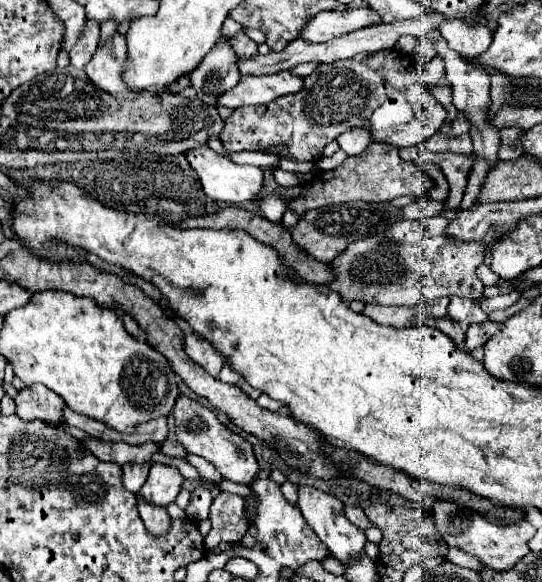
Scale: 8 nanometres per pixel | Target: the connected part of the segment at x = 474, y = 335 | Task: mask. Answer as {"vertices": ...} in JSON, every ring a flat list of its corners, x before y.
{"vertices":[[470,325,466,331,466,341,464,341,464,349,470,353,482,345,486,345,488,335,484,331,484,325]]}

